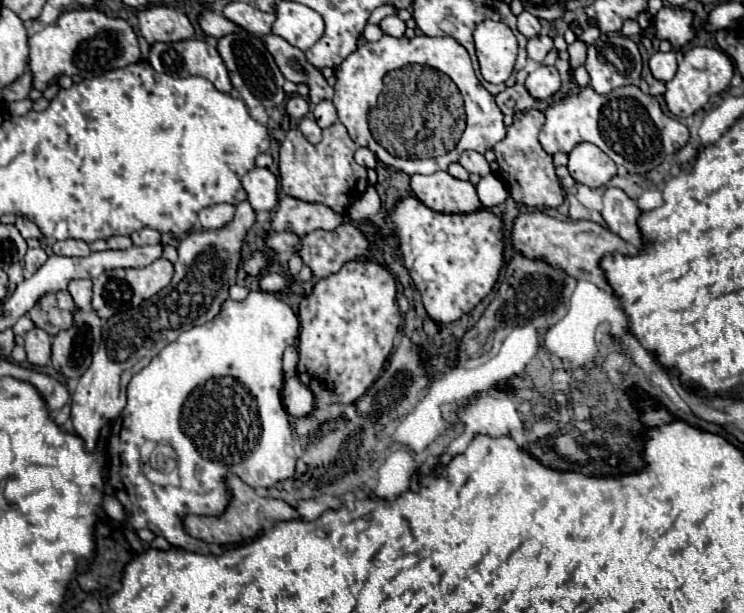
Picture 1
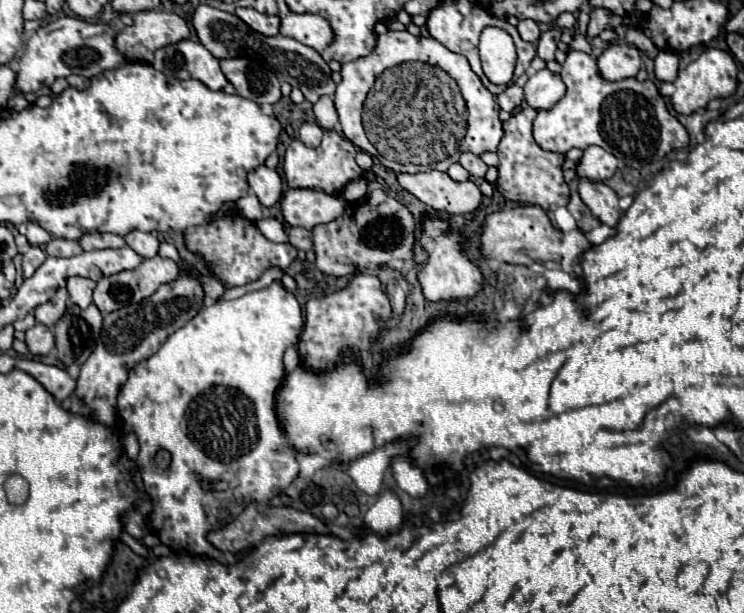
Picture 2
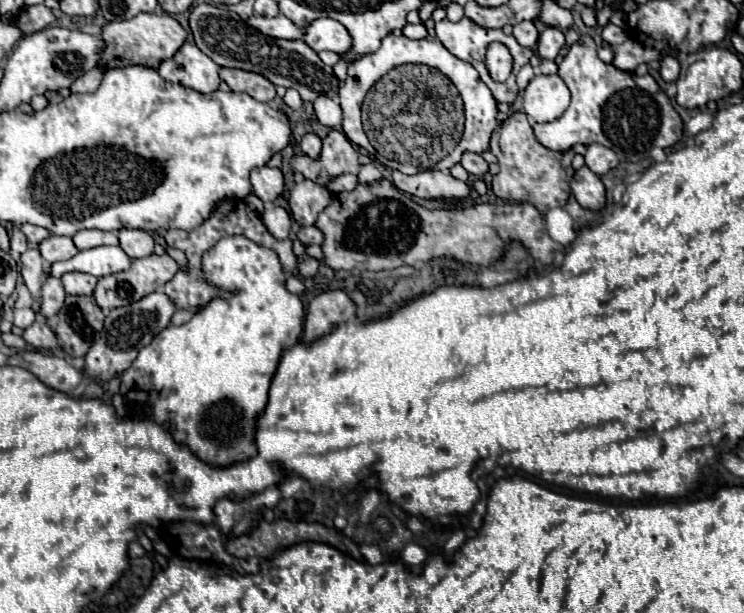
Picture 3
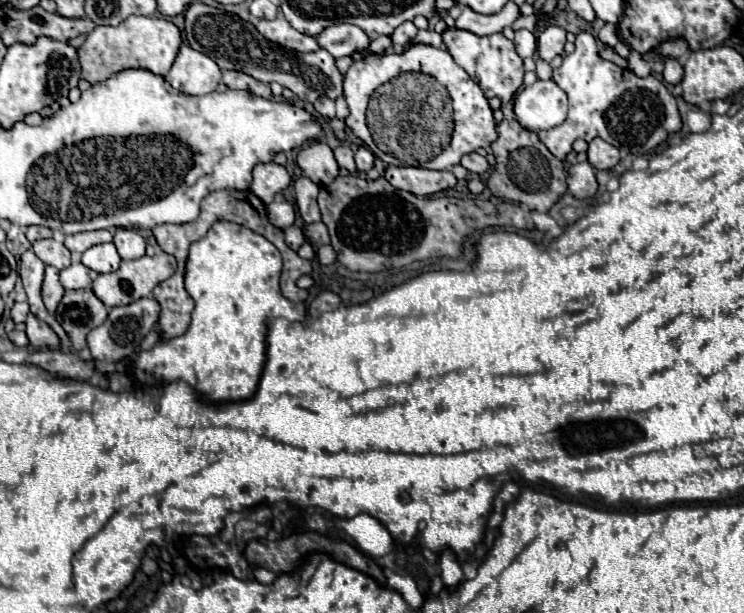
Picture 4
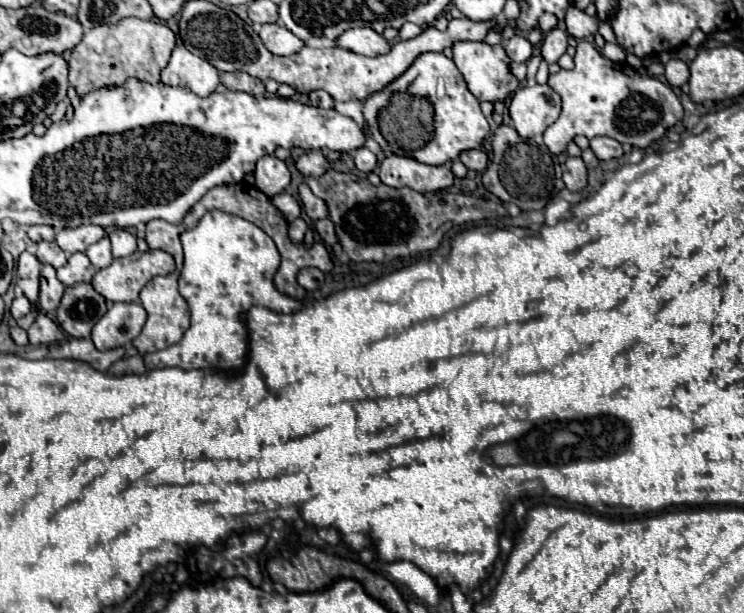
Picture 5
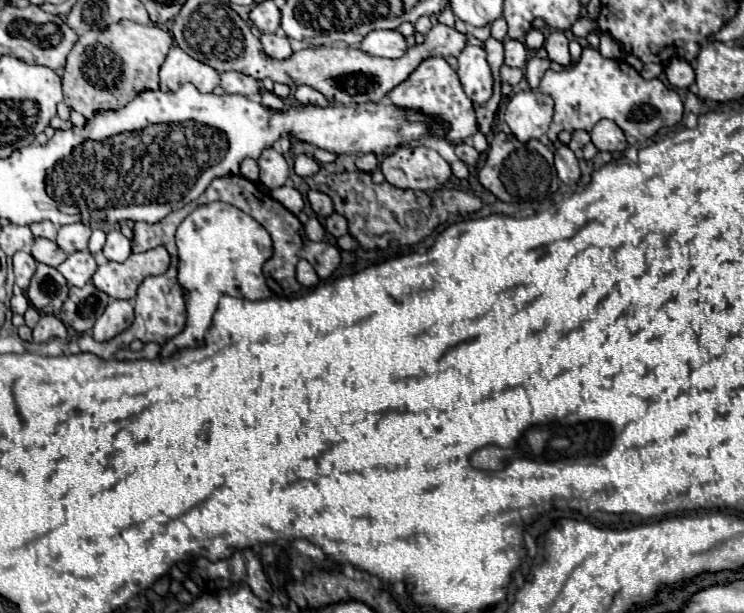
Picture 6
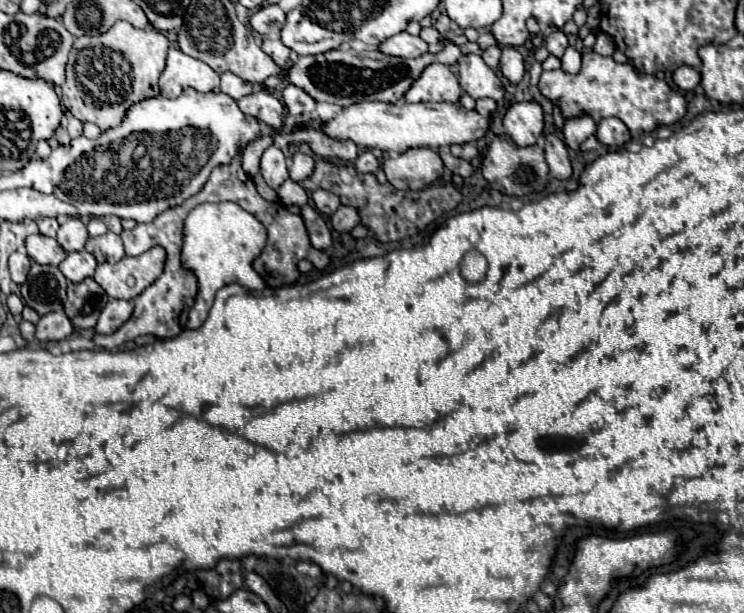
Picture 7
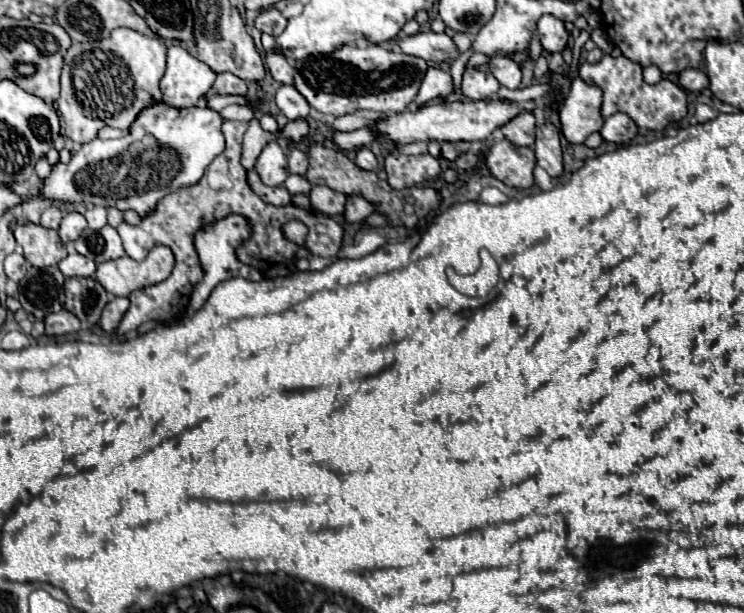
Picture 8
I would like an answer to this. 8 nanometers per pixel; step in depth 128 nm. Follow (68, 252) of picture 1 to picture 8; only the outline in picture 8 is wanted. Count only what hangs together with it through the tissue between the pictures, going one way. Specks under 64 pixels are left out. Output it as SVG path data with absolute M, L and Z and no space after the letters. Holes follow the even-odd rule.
M34 222L12 224L14 238L24 250L24 258L34 268L48 268L66 256L66 248L56 230L44 228Z

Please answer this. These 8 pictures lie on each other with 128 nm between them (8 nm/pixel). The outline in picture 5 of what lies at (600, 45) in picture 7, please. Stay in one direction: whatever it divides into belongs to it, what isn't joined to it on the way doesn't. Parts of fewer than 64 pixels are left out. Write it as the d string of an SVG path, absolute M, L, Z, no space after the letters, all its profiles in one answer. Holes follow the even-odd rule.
M606 42L606 46L602 48L602 54L604 54L608 60L612 60L612 62L624 62L624 60L626 60L624 48L620 48L618 44L610 44L610 42Z

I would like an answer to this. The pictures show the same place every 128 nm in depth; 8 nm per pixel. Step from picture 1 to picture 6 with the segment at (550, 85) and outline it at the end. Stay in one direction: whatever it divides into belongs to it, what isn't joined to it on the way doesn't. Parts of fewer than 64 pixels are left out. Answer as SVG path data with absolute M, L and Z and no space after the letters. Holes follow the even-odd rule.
M518 92L510 98L504 120L510 126L512 134L520 142L528 142L532 138L540 138L548 132L552 120L554 104L550 96L542 92Z

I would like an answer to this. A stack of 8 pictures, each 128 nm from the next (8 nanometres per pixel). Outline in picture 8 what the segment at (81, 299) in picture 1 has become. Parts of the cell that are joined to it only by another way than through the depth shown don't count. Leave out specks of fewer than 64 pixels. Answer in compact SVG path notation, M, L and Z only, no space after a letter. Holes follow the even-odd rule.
M72 252L68 254L64 260L58 262L58 268L62 270L64 276L94 276L96 272L96 264L84 256L80 256L78 252Z

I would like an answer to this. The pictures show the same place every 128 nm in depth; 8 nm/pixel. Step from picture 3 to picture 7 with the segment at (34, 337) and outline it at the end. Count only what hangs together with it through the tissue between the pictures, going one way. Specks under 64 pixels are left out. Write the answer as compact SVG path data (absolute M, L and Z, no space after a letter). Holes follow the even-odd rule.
M50 312L44 314L40 318L40 322L36 324L36 338L40 342L48 342L48 340L64 340L74 332L72 322L68 320L68 316L64 312Z

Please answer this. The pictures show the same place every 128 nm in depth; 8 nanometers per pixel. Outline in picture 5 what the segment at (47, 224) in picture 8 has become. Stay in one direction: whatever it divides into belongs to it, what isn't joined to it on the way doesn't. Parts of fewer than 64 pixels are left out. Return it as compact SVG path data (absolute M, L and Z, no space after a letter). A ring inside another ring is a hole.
M28 226L28 236L32 242L42 242L42 240L54 240L54 228L52 226Z

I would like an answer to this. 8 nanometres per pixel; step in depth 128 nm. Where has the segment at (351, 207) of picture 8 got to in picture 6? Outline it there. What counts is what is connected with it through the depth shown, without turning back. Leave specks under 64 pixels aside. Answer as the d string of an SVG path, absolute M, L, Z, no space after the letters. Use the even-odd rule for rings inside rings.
M334 212L332 216L326 218L326 230L328 230L332 236L340 238L340 236L348 234L348 222L346 222L346 218L344 218L342 214L336 214L336 212Z

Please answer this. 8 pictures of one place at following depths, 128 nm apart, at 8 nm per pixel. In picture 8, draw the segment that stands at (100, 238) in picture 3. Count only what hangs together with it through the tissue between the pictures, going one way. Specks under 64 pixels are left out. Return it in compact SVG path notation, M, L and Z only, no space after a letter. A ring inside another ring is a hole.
M68 212L58 228L58 234L62 238L62 242L72 242L76 240L76 236L80 236L80 232L86 228L86 220L80 212Z

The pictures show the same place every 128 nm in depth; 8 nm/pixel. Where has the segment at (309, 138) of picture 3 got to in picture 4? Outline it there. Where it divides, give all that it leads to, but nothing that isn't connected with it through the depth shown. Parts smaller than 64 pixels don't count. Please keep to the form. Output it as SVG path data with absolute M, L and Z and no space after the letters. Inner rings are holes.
M312 142L308 148L304 148L298 154L296 162L302 168L302 172L312 182L316 182L318 186L330 184L338 176L338 172L340 172L330 146L322 144L322 142Z

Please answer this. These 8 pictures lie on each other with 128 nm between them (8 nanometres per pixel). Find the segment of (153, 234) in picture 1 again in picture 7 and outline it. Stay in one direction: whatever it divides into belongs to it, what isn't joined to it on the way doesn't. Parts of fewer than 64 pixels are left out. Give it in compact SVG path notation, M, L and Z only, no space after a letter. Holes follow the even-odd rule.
M106 232L104 236L96 236L96 238L88 238L86 246L84 246L90 254L94 254L96 262L118 262L122 260L124 254L124 246L118 234L114 232Z

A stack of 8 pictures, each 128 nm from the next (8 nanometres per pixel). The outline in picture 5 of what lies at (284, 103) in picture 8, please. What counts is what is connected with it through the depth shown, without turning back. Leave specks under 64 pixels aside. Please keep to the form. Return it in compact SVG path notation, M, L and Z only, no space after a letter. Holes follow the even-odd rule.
M312 90L308 92L308 98L310 98L310 104L312 106L320 106L320 108L332 108L332 96L328 96L328 92L324 90Z

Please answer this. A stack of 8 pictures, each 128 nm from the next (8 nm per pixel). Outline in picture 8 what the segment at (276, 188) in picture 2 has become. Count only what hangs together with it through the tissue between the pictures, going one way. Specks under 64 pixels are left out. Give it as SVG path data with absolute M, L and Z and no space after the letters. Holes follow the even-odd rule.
M268 142L256 160L256 172L266 186L280 186L288 176L284 150L278 142Z

